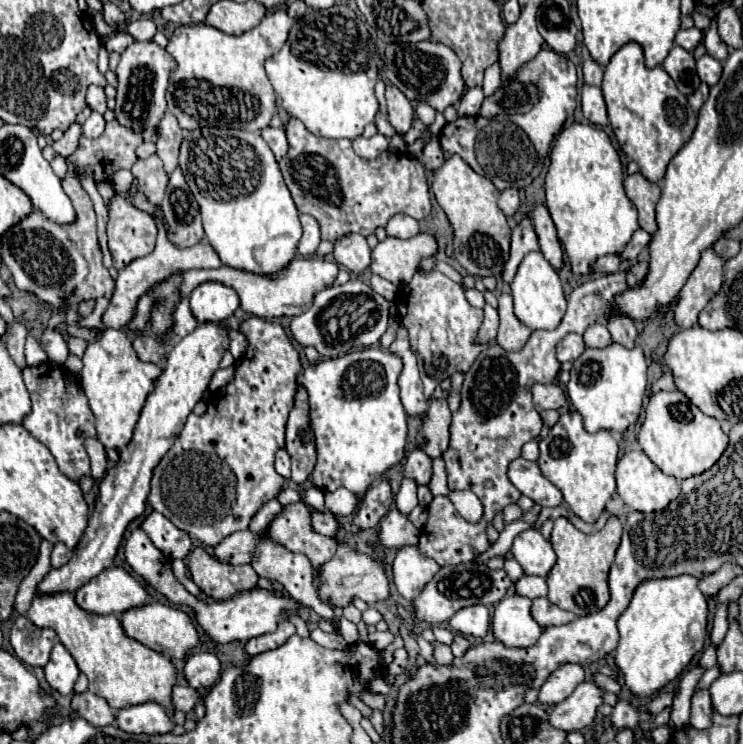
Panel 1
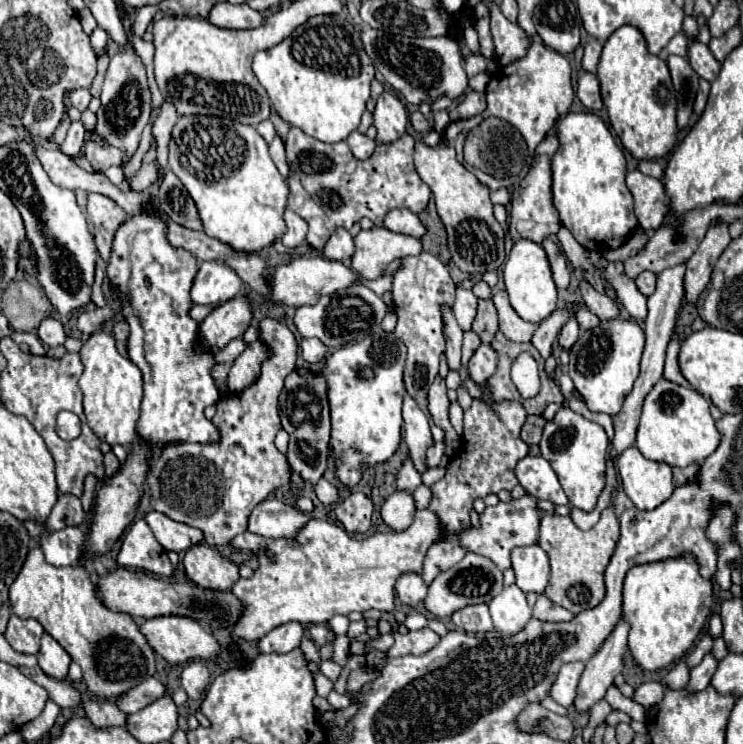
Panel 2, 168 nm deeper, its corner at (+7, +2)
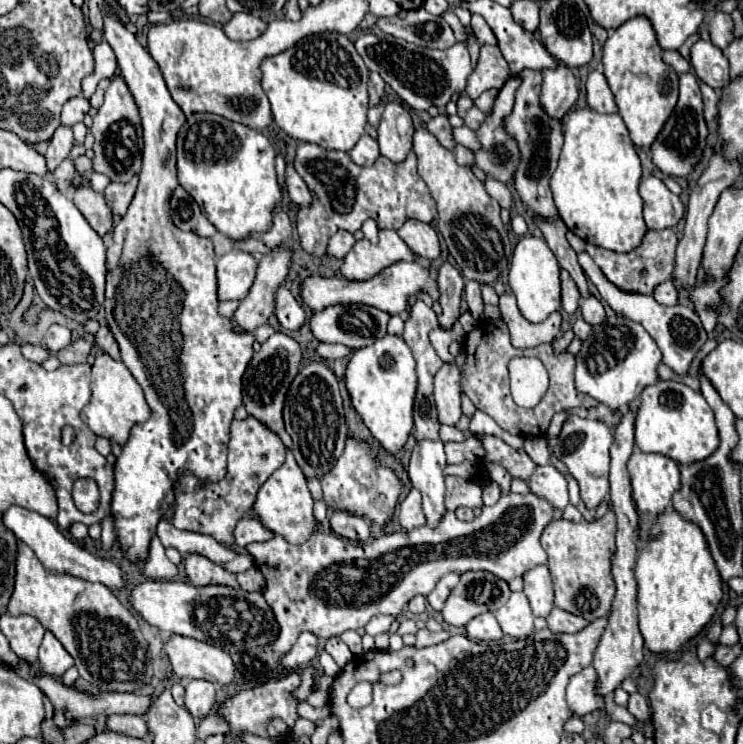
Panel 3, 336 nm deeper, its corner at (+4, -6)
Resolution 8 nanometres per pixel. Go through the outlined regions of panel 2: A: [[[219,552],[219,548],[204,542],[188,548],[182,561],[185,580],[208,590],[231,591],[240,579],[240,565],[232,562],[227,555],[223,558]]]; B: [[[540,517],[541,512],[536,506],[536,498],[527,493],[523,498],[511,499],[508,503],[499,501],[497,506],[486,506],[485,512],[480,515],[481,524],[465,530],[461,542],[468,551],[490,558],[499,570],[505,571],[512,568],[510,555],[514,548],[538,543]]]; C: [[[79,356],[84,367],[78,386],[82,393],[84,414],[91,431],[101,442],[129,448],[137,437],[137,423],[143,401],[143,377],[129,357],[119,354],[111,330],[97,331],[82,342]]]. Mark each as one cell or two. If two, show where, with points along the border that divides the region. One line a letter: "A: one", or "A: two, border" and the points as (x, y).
A: one
B: one
C: one

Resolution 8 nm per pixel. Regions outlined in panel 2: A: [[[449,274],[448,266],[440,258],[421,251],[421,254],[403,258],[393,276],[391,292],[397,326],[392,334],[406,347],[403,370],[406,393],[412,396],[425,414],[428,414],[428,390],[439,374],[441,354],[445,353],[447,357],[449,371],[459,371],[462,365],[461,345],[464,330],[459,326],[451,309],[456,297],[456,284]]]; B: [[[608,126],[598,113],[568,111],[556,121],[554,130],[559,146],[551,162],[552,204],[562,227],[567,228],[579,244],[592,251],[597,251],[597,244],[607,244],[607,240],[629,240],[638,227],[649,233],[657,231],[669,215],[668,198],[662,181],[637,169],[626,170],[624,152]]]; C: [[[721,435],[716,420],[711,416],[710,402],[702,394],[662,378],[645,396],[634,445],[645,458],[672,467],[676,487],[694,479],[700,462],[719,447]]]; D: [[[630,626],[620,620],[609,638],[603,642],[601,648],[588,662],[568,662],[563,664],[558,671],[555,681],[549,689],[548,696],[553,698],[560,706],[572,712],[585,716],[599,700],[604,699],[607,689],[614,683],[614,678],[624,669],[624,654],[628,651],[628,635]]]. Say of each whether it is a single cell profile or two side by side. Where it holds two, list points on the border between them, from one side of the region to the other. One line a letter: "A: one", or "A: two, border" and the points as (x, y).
A: two, border (450, 308), (446, 307), (442, 311), (445, 352)
B: two, border (628, 172), (625, 175), (625, 184), (632, 196), (633, 212), (638, 226)
C: two, border (699, 463), (693, 463), (685, 467), (672, 467)
D: two, border (584, 663), (575, 689), (572, 707)

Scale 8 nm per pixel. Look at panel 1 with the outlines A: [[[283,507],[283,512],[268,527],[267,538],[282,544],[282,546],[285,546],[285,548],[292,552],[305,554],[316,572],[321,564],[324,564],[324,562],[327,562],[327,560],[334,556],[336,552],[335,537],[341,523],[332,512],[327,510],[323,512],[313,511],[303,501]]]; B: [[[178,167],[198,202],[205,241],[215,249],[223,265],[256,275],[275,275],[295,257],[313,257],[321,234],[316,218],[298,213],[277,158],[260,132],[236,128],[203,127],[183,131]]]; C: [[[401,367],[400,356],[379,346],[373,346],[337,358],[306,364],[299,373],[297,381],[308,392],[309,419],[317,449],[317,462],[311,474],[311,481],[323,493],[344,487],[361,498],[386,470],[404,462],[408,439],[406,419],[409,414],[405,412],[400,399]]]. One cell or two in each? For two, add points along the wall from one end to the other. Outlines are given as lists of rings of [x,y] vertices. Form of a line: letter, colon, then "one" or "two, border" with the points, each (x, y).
A: two, border (312, 510), (309, 513), (311, 527), (319, 533), (334, 538)
B: two, border (299, 213), (298, 218), (302, 232), (296, 246), (296, 253), (298, 255)
C: one

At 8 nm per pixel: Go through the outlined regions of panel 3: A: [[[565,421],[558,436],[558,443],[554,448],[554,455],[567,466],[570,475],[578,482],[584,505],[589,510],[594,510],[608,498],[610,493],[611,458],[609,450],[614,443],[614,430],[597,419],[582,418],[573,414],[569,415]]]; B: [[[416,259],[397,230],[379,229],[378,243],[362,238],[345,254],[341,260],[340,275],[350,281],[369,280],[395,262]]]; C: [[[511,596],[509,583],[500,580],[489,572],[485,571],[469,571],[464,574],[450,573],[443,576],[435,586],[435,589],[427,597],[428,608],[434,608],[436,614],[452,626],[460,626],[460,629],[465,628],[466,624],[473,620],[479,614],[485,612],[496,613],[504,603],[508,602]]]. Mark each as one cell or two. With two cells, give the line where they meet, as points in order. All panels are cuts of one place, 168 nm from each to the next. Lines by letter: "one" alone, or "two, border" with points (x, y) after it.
A: one
B: one
C: two, border (460, 575), (459, 580), (445, 599), (440, 614)

